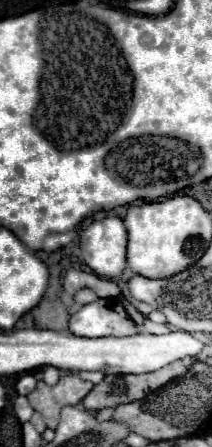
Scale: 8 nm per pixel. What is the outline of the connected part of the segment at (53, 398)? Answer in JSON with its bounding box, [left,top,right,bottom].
[28,373,92,429]

